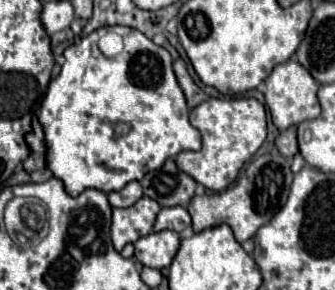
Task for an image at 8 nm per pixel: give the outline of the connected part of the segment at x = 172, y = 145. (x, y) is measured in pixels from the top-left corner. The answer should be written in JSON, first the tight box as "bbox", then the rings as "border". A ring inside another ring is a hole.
{"bbox":[38,27,202,197],"border":[[[102,27],[88,37],[74,41],[64,51],[66,63],[56,79],[50,81],[48,93],[42,101],[38,121],[44,129],[48,147],[48,169],[54,177],[62,179],[66,191],[76,197],[84,189],[94,187],[104,193],[120,191],[130,181],[140,181],[148,171],[160,169],[166,159],[176,157],[180,151],[198,151],[202,145],[200,131],[188,121],[188,107],[184,93],[172,71],[170,53],[152,43],[144,33],[132,27]],[[102,33],[120,33],[124,37],[124,49],[116,57],[104,57],[98,49]]]}

